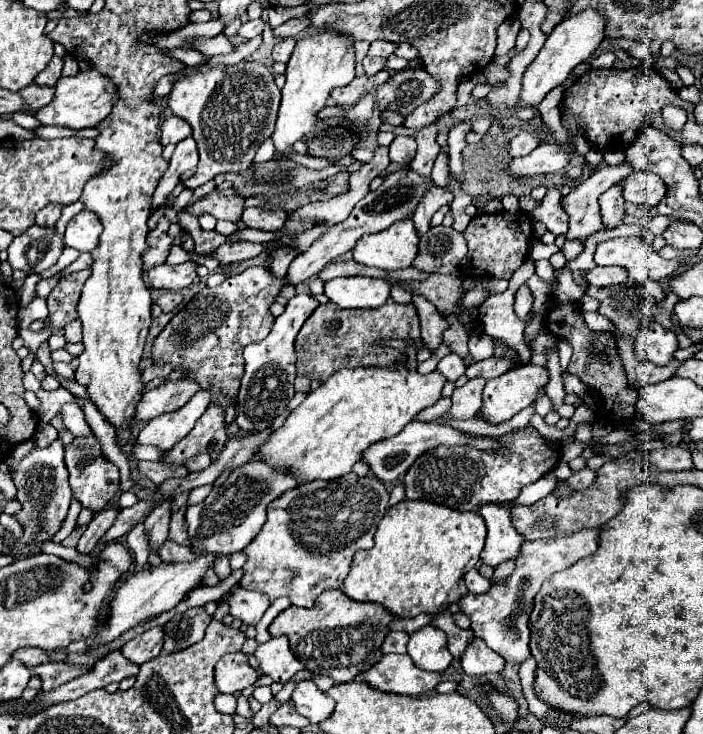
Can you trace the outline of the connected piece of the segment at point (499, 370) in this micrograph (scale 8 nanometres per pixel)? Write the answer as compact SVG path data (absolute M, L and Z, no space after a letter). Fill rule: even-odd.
M488 358L488 360L482 360L482 362L474 362L468 366L466 370L466 378L484 378L484 380L490 380L490 378L496 378L500 374L504 374L506 370L510 370L518 360L506 360L506 358Z

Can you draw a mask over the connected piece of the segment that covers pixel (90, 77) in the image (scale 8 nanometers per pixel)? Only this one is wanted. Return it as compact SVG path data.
M84 70L70 78L60 78L54 88L56 92L54 92L52 102L34 112L36 120L42 126L60 126L60 128L70 128L70 130L92 128L110 114L110 108L114 106L114 100L116 100L114 86L110 84L110 80L106 80L104 76L98 76L98 72L94 70Z

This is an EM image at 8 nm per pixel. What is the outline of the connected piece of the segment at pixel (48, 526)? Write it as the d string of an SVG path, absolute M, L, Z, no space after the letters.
M56 438L48 448L30 452L30 456L26 456L12 472L12 480L18 488L18 502L22 504L22 510L14 516L24 524L24 538L14 542L14 550L22 550L22 554L38 554L40 542L50 540L58 532L70 506L70 484L62 440Z

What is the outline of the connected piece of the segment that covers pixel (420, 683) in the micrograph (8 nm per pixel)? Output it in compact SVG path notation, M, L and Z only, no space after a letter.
M384 654L382 660L362 674L362 680L382 692L420 696L434 692L442 674L420 670L408 654Z

